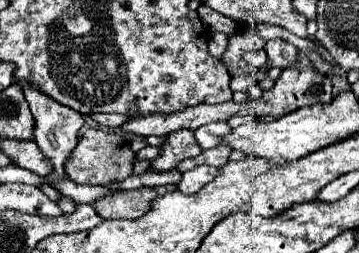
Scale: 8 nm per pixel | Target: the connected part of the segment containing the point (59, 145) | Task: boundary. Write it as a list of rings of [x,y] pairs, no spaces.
[[[23,85],[23,91],[25,91],[25,99],[27,99],[29,107],[31,107],[33,119],[35,119],[35,131],[33,131],[35,143],[39,145],[41,153],[43,153],[43,155],[51,161],[51,165],[53,165],[51,173],[49,173],[45,179],[47,179],[47,181],[67,179],[65,161],[67,161],[67,157],[71,155],[71,151],[75,149],[75,145],[77,145],[77,141],[79,141],[79,139],[77,139],[77,133],[79,133],[79,129],[83,127],[83,115],[77,113],[75,109],[69,109],[69,107],[65,107],[65,105],[55,103],[53,99],[49,99],[47,95],[35,91],[33,87]]]

